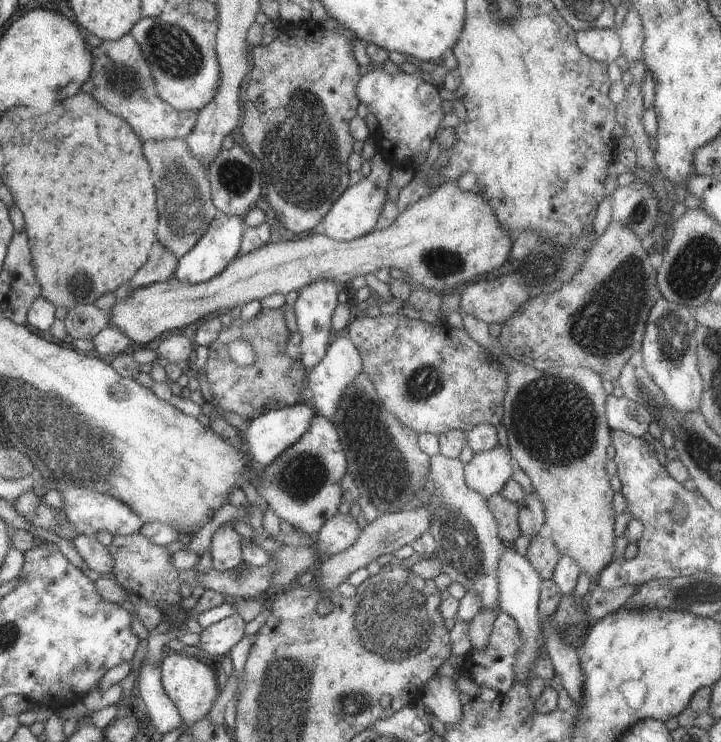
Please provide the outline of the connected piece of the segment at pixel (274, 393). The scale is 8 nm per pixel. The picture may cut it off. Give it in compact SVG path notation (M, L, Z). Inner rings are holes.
M262 307L250 320L242 317L234 319L231 326L221 330L218 340L210 344L204 374L210 383L212 401L217 404L206 405L210 421L214 416L224 416L226 412L235 412L244 420L251 421L266 411L294 406L301 400L300 392L305 389L308 371L299 360L291 358L286 352L291 332L286 325L284 311ZM234 340L246 340L252 346L256 352L256 362L252 366L240 368L234 364L226 348Z

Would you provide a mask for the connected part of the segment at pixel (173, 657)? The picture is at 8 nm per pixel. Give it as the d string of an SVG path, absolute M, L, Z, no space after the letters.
M172 651L165 654L160 670L164 690L174 702L183 722L190 726L206 718L219 695L216 665L200 657Z

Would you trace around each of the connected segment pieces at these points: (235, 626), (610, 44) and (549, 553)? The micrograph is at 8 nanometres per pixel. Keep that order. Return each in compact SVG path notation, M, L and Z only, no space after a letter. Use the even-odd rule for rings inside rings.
M239 615L223 618L202 629L197 647L215 660L228 655L230 649L244 637L246 622Z
M616 29L576 31L577 45L592 60L610 64L621 55L621 40Z
M536 535L532 538L526 554L530 564L538 572L540 580L550 580L553 578L560 556L560 551L556 544L554 544L552 537L544 538L544 536Z

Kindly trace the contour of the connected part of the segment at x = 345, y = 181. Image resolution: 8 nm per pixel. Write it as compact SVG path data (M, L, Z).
M309 19L307 22L290 24L279 23L278 37L268 46L255 46L250 49L251 57L251 76L246 88L246 92L242 94L243 119L241 131L244 135L245 143L248 144L248 150L258 158L259 162L264 166L264 178L266 178L266 196L265 203L273 208L282 224L287 230L295 232L296 236L305 236L308 233L316 232L320 229L322 220L330 208L334 206L334 202L342 196L342 193L350 185L350 171L348 171L348 157L353 153L352 145L355 138L350 134L349 122L351 118L357 115L356 108L360 104L356 87L361 79L358 71L359 65L352 53L352 43L350 38L354 39L352 32L346 26L339 26L342 30L328 30L319 26L319 24Z

